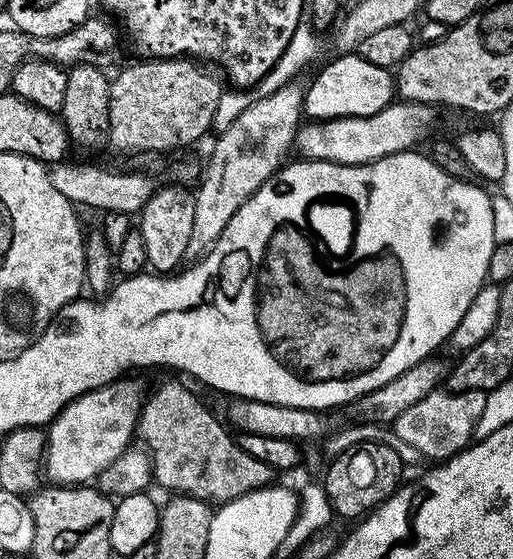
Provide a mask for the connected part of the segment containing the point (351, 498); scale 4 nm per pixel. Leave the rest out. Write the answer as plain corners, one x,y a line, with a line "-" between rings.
388,442
355,445
330,460
322,487
337,517
345,516
351,522
359,521
396,493
402,483
400,475
404,472
404,460
390,445

